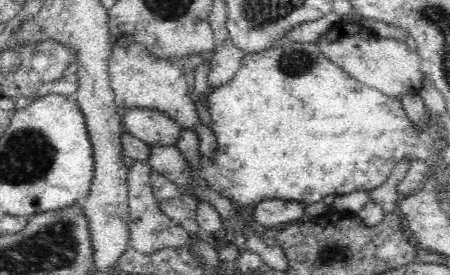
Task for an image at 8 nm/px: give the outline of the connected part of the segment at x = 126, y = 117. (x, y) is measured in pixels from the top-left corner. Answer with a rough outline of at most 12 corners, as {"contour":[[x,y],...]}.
{"contour":[[150,108],[121,111],[124,131],[151,146],[175,145],[184,130]]}

